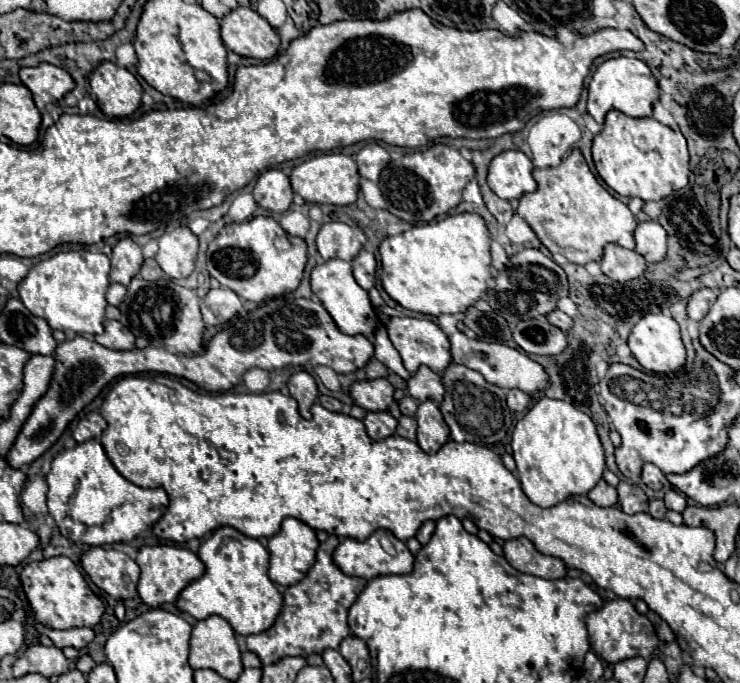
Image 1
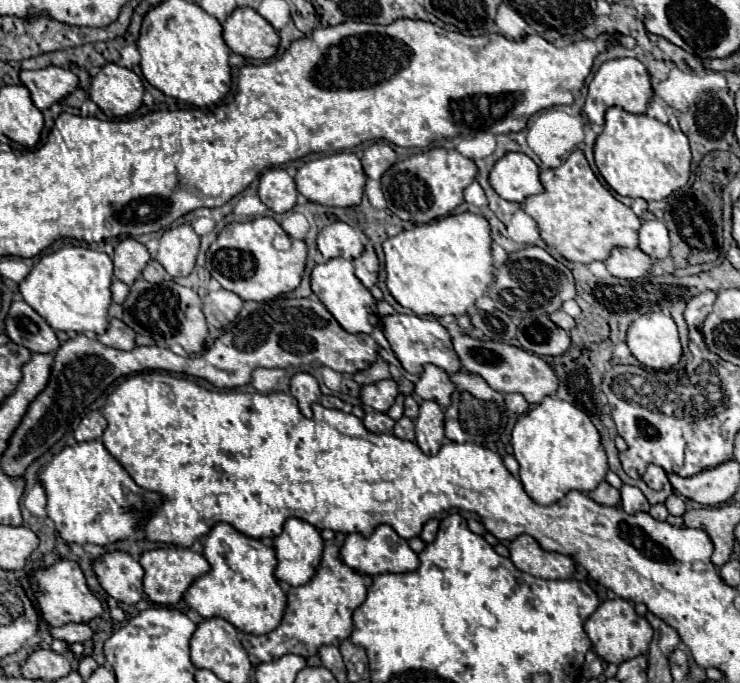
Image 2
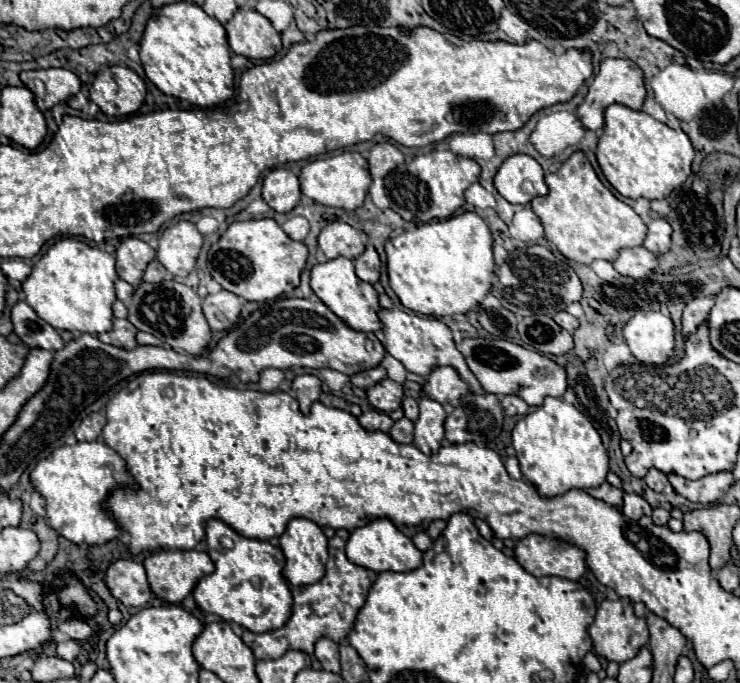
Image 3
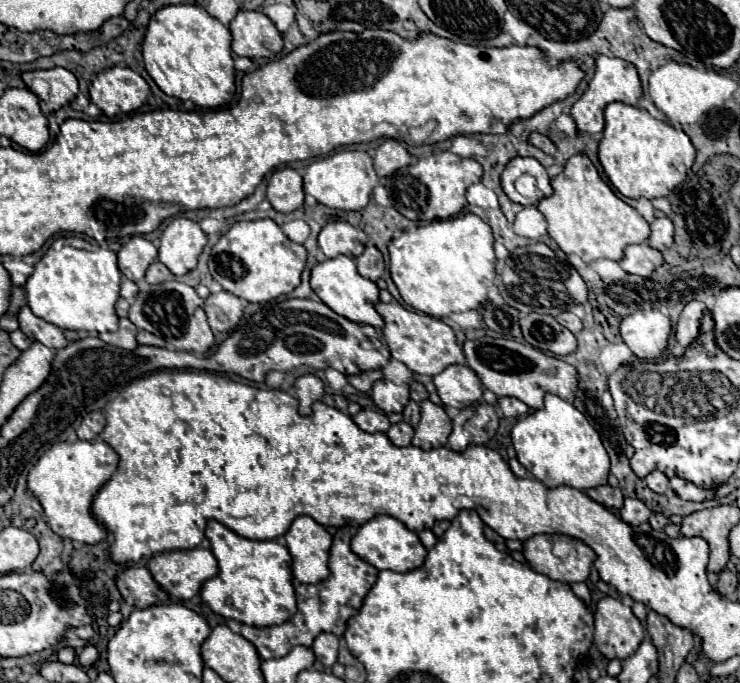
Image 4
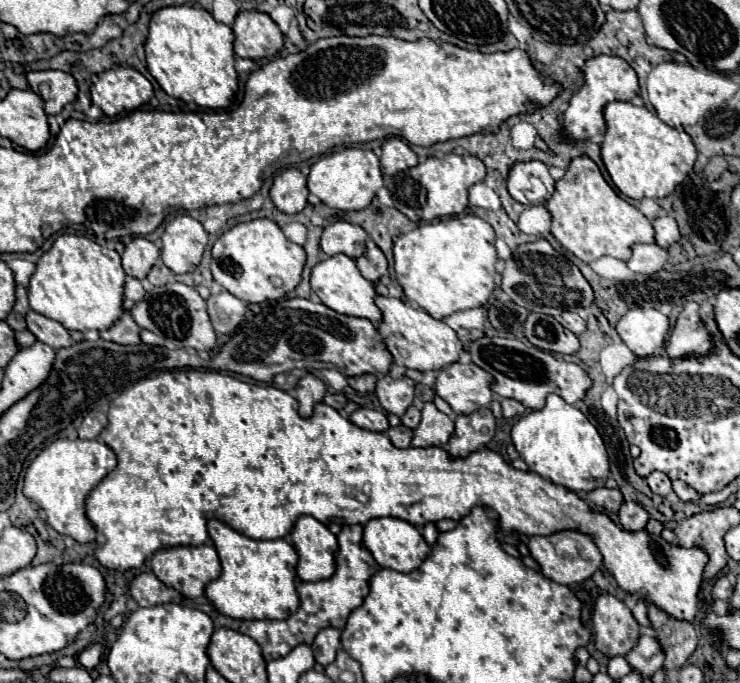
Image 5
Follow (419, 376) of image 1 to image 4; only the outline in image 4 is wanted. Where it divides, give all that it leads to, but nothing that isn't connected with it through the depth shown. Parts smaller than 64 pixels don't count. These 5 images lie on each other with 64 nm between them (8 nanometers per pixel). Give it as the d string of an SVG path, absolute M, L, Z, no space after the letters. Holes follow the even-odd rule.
M452 364L436 374L432 382L444 406L466 408L468 404L482 400L480 380L468 366Z

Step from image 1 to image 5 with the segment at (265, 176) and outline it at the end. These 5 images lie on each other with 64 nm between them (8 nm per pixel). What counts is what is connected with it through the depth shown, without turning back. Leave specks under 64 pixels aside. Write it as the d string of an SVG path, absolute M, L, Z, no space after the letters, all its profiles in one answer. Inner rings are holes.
M286 168L274 176L270 188L270 200L280 212L296 214L304 210L308 198L306 176L296 168Z

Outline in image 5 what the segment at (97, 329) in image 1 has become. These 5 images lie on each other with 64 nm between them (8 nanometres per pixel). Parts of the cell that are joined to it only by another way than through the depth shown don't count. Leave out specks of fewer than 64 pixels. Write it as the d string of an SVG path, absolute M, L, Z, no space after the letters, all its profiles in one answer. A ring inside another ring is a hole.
M62 234L36 262L36 272L28 286L30 308L60 322L66 330L102 332L104 328L112 328L122 316L124 276L120 254L116 250L102 248L78 234Z

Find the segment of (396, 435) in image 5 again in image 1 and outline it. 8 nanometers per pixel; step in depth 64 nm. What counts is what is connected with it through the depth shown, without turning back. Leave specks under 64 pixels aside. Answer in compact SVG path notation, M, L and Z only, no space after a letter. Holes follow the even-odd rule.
M402 416L398 420L396 434L402 436L402 438L408 438L408 440L416 440L416 420L410 418L410 416Z

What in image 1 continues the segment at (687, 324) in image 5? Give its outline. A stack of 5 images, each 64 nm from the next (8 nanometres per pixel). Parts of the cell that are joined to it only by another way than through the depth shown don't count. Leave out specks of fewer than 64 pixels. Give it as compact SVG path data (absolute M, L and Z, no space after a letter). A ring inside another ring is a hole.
M712 288L696 290L688 300L688 316L692 320L702 320L714 302L716 302L716 290Z

